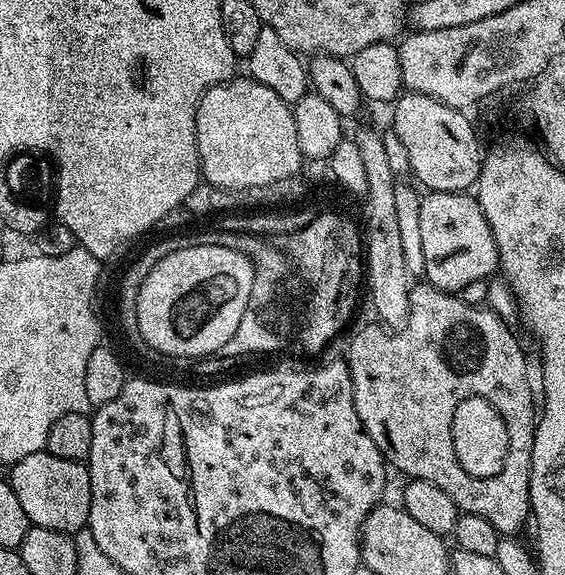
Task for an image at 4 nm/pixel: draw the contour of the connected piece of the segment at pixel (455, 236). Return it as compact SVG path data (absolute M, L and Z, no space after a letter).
M427 192L421 199L421 246L425 249L426 283L442 292L462 293L462 288L496 275L499 251L493 230L478 199L467 192Z

